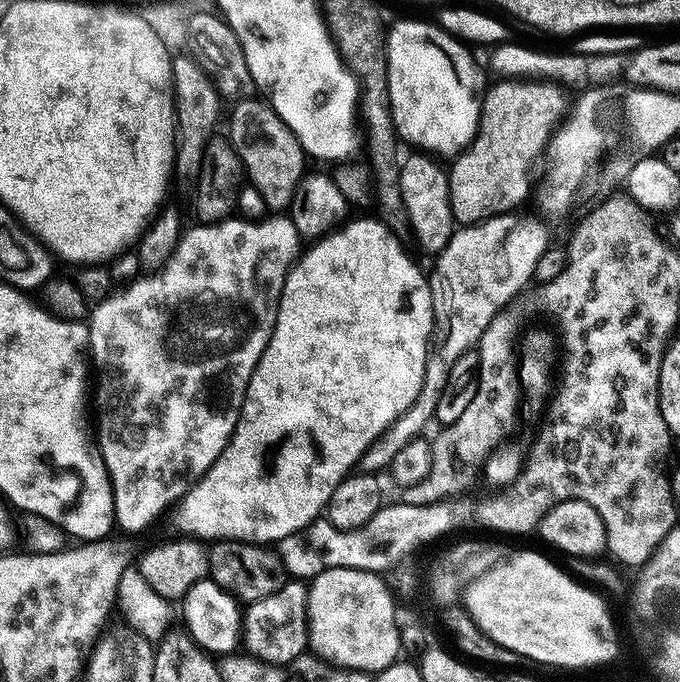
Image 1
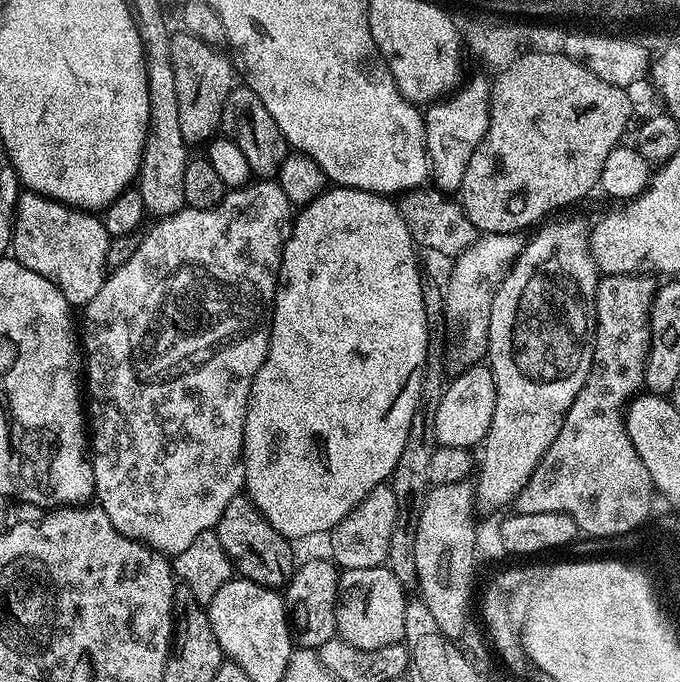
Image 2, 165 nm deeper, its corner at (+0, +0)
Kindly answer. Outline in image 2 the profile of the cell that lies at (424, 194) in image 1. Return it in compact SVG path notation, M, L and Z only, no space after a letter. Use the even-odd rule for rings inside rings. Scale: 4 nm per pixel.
M472 80L447 98L427 105L424 118L424 151L426 164L430 169L430 180L439 191L445 194L459 193L470 154L482 142L490 126L488 113L489 81Z

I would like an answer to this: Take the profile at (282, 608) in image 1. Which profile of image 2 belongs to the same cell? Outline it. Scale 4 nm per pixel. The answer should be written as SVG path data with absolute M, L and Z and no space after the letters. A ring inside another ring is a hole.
M331 559L308 560L293 571L292 579L288 581L282 595L292 639L299 647L315 650L322 646L322 642L337 639L336 595L339 593L340 572Z

